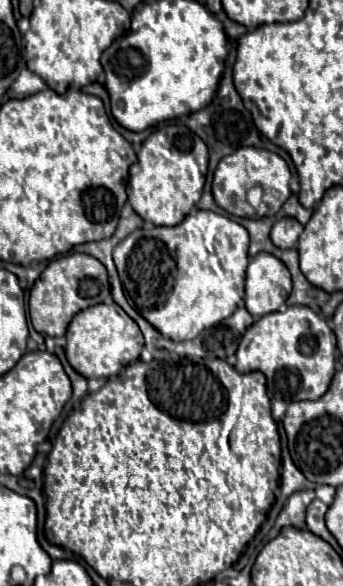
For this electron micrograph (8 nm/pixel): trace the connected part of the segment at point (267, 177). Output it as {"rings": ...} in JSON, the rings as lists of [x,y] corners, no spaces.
{"rings":[[[242,147],[230,155],[226,155],[216,171],[214,171],[214,181],[212,181],[212,193],[214,201],[228,211],[230,215],[236,217],[254,217],[254,209],[246,201],[246,191],[254,185],[264,187],[264,199],[270,205],[270,209],[276,213],[284,201],[290,197],[290,169],[282,157],[276,153],[270,153],[266,149],[256,149],[256,147]]]}

